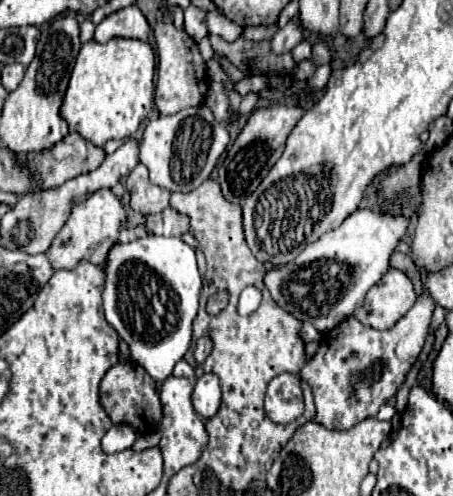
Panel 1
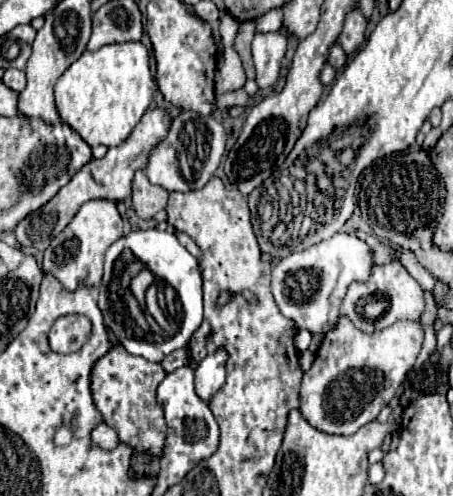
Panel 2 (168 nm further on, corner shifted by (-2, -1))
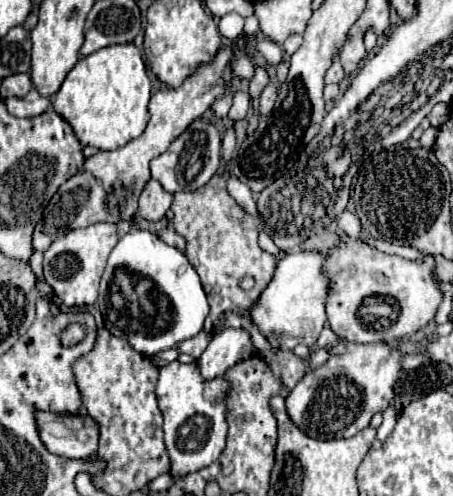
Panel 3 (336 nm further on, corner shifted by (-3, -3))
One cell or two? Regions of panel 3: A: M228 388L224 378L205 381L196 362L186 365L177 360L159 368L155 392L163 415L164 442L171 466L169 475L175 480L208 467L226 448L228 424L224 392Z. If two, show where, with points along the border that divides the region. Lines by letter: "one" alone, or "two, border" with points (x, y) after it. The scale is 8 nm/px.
A: one

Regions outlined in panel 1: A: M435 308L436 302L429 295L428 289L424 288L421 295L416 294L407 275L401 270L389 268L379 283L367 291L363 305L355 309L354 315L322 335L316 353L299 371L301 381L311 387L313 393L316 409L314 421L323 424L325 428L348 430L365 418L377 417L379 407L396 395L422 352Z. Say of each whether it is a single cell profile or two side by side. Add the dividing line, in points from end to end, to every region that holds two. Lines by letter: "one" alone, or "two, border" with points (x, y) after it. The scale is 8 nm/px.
A: two, border (418, 295), (407, 311), (387, 329), (381, 330), (370, 325), (364, 325), (353, 315)

